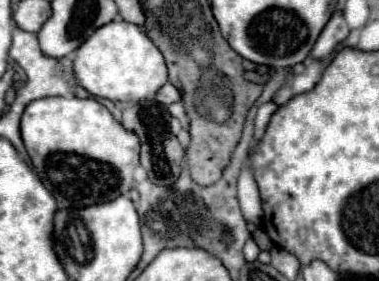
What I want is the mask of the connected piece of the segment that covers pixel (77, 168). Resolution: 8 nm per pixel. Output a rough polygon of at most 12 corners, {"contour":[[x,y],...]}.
{"contour":[[34,100],[20,130],[60,208],[130,192],[140,138],[96,100]]}

